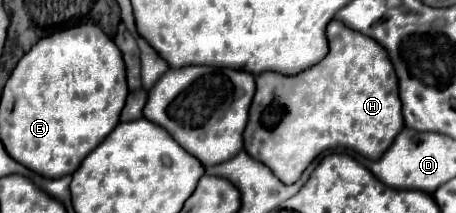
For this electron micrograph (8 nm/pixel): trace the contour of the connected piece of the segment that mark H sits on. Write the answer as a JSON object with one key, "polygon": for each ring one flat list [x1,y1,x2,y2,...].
{"polygon":[[331,21,325,29,329,53,313,67,305,69,299,75,287,77,279,73,261,73,257,75,257,91,249,107,249,119,245,127,245,151,255,161,271,169,271,173,285,185,295,183,309,163,323,151,345,147,367,159,379,159,403,129,401,99,397,89,397,77,387,51,377,45,371,37,363,37,357,31,347,29,339,21]]}

